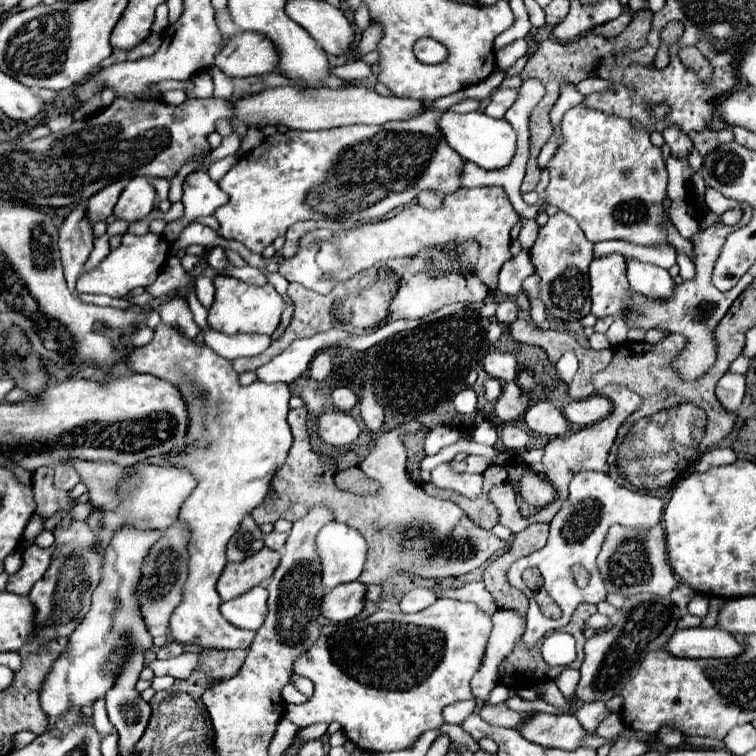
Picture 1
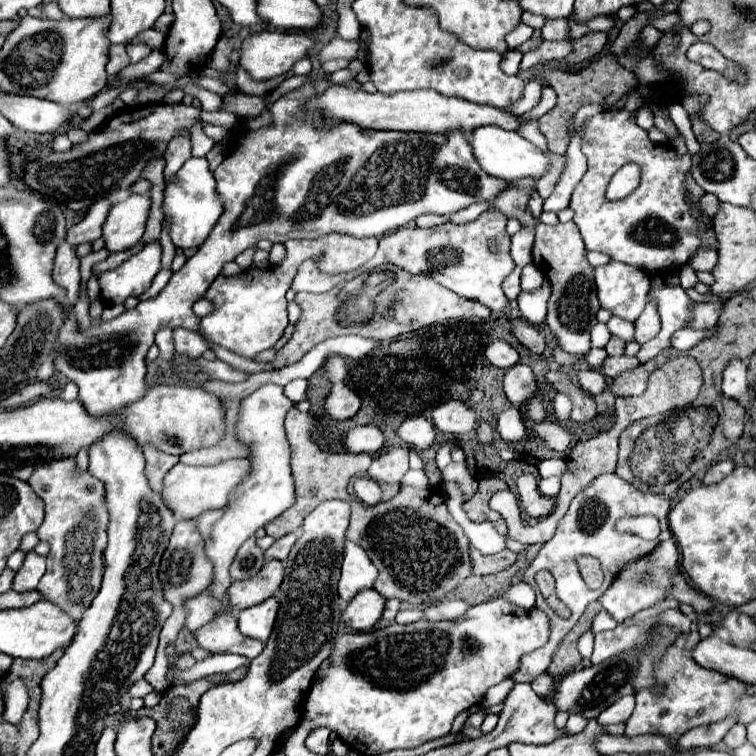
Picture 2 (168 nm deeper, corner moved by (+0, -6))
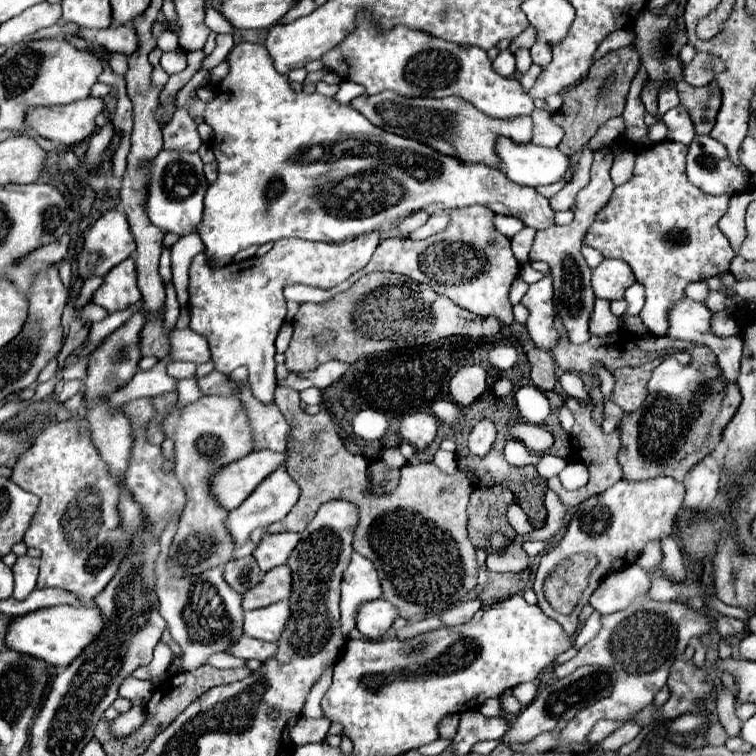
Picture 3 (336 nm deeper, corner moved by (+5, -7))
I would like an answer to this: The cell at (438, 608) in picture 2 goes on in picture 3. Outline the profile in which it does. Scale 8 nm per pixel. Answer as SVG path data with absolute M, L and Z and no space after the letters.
M473 599L473 601L461 603L459 607L453 607L451 611L443 613L443 615L441 615L441 621L443 621L445 625L463 625L463 623L467 623L481 607L483 607L483 601L481 601L481 599Z

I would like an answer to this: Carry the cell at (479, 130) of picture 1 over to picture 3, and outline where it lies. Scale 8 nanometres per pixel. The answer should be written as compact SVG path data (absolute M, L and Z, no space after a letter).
M511 139L497 141L497 155L509 181L517 185L549 185L573 173L571 159L559 149L539 147L533 143L517 145Z

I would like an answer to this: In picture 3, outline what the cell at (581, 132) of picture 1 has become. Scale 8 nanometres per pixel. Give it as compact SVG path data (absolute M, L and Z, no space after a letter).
M673 141L639 149L633 185L615 187L611 201L597 213L585 235L585 245L629 263L637 283L645 287L645 307L639 315L655 337L669 329L669 307L685 297L685 287L727 273L735 255L717 227L731 197L713 197L693 187L685 175L685 155L687 147Z

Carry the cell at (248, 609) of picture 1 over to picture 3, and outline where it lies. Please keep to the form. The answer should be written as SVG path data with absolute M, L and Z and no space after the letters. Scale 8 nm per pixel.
M279 601L263 609L245 611L245 635L261 641L277 641L289 621L289 601Z

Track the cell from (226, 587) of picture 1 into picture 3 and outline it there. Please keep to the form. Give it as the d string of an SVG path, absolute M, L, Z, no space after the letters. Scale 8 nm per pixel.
M281 565L265 573L261 583L243 595L243 609L261 609L281 599L289 599L291 591L291 575L289 567Z

